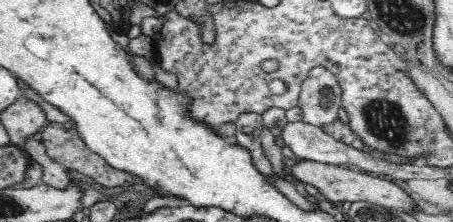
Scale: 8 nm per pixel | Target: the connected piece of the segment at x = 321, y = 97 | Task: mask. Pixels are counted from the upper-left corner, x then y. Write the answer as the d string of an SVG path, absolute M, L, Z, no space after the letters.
M323 68L312 69L302 81L296 107L303 111L301 121L326 131L343 108L342 89L333 74Z

